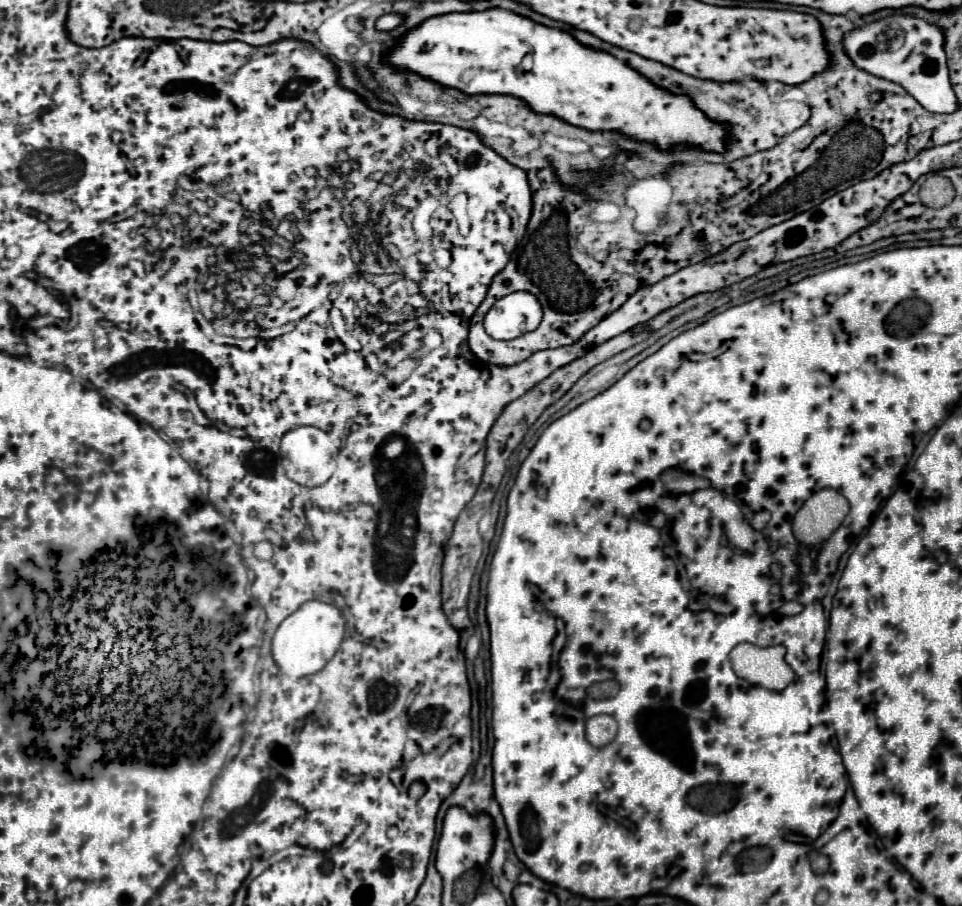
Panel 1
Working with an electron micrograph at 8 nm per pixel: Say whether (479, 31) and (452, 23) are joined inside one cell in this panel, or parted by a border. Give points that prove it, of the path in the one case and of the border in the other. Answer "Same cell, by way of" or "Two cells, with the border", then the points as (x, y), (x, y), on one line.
Same cell, by way of (465, 31)

